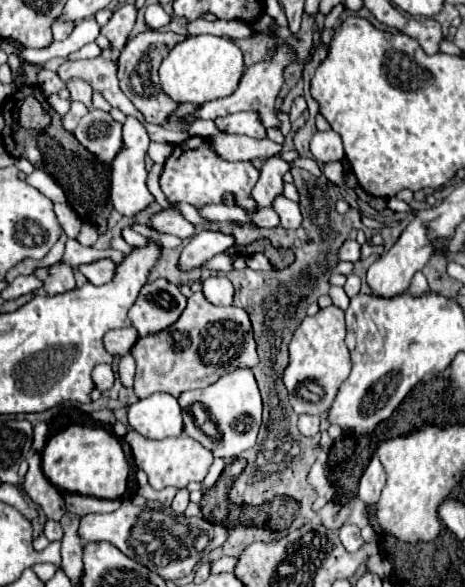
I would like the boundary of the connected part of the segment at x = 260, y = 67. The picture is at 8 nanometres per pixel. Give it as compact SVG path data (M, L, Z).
M283 43L283 45L275 45L275 51L271 55L269 61L259 61L255 65L251 65L237 91L225 99L215 99L215 101L209 101L205 105L201 105L199 111L195 111L195 117L197 119L217 119L217 117L225 117L225 115L231 115L231 113L237 113L237 111L255 111L259 115L259 121L269 129L269 127L279 127L279 119L275 115L275 97L283 85L283 71L287 65L291 65L293 61L297 61L297 51Z

